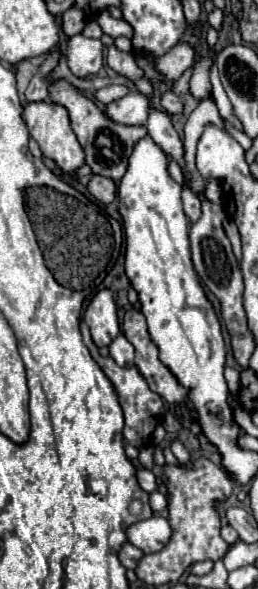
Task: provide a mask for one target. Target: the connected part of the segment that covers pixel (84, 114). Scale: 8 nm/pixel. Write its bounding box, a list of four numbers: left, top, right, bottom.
[50,81,148,181]

